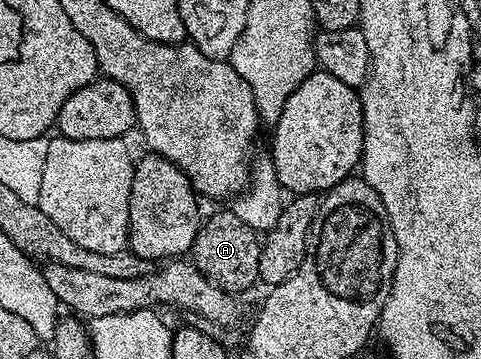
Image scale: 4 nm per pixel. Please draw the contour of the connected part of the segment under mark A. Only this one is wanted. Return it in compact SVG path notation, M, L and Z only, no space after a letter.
M232 211L214 213L201 222L192 248L192 264L216 287L226 293L242 295L245 289L259 284L261 250L259 234L252 227L248 227L244 219L240 219Z

